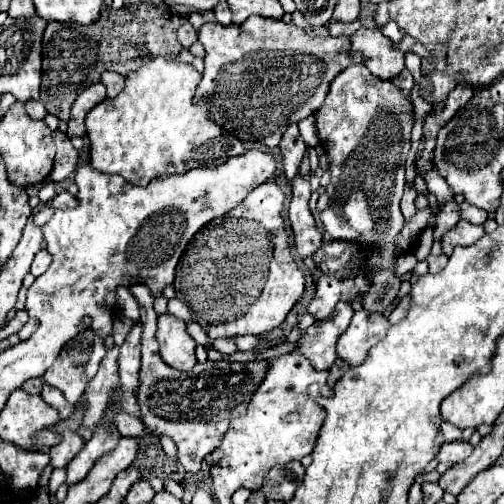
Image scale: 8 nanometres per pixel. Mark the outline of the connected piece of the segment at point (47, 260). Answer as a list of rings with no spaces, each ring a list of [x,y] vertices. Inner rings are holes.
[[[41,250],[41,252],[35,256],[35,260],[33,260],[31,274],[33,274],[33,276],[41,276],[41,274],[49,268],[49,264],[51,264],[51,254],[49,254],[47,250]]]

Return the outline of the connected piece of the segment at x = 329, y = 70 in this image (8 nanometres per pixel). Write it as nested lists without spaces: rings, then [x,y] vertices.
[[[251,16],[239,26],[221,26],[219,22],[207,22],[199,30],[199,42],[203,44],[207,56],[205,74],[195,94],[197,100],[207,98],[209,114],[213,116],[217,126],[225,128],[243,142],[259,142],[267,148],[279,146],[279,140],[289,124],[299,122],[318,111],[333,78],[357,62],[357,56],[349,52],[349,38],[311,38],[293,22],[267,18],[261,20],[261,16]]]

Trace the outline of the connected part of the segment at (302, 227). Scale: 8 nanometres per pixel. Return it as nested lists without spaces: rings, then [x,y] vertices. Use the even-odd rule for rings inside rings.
[[[299,174],[293,178],[293,198],[289,206],[289,222],[293,230],[293,246],[297,250],[297,256],[305,260],[307,256],[315,254],[317,248],[321,248],[321,232],[315,226],[315,220],[309,212],[307,200],[311,198],[309,182]]]

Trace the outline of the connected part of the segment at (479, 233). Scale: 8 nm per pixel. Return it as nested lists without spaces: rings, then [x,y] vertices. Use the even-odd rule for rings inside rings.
[[[461,220],[455,228],[451,228],[451,230],[447,230],[447,232],[443,234],[443,238],[441,238],[443,254],[445,254],[445,256],[451,256],[453,248],[455,248],[457,244],[463,244],[463,246],[473,244],[473,242],[477,242],[479,238],[483,238],[483,234],[485,234],[483,226],[475,226],[475,224],[467,222],[467,220]]]

